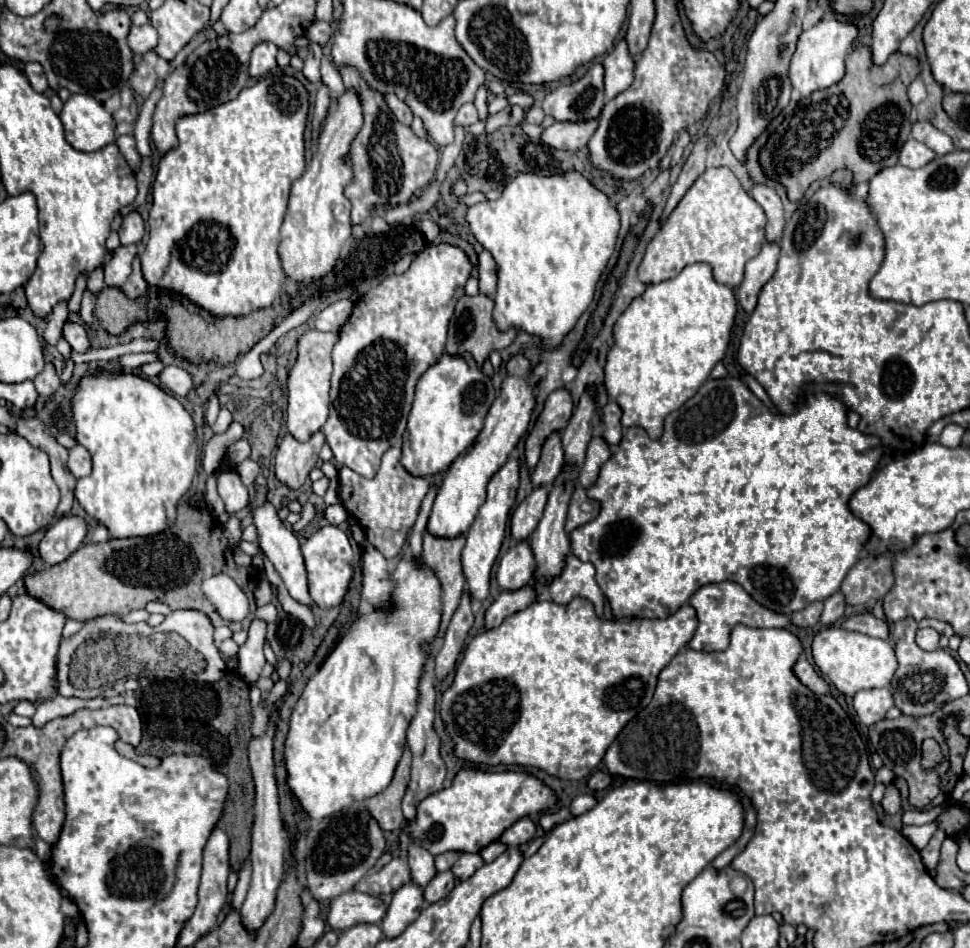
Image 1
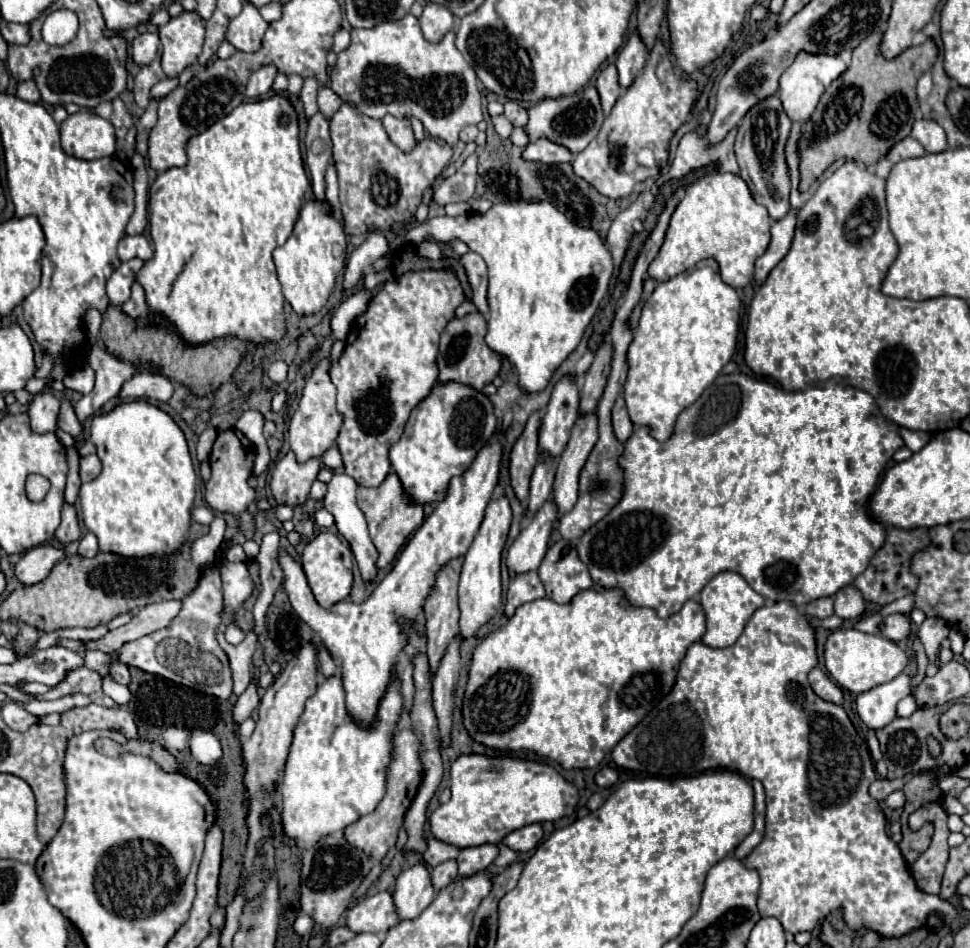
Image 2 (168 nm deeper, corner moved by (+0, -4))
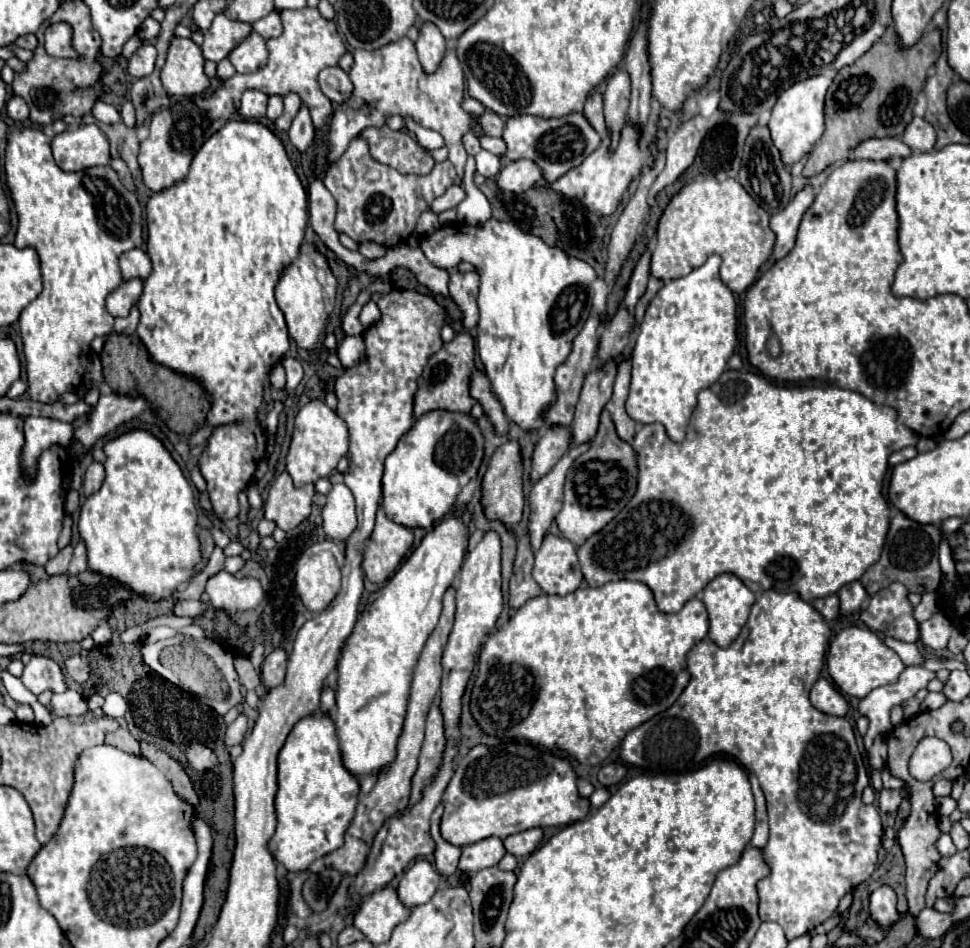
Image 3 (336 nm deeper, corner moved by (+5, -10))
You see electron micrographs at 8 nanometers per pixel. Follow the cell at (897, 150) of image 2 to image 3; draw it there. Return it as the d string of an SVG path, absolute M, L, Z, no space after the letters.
M883 137L883 139L865 139L855 149L853 155L857 159L871 159L871 161L891 161L895 157L911 155L909 147L897 137Z

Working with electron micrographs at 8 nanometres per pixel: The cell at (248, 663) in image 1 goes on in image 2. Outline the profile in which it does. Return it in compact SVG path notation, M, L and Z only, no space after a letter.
M250 681L248 689L238 697L236 707L234 707L234 721L242 723L246 717L250 717L254 713L254 709L258 707L260 697L258 697L258 685L256 681Z

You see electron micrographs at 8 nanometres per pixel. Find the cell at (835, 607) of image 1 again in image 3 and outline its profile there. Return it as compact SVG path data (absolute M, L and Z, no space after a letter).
M851 581L851 583L843 585L837 595L841 599L841 613L847 615L847 613L855 613L861 609L861 605L867 597L867 591L861 585L861 581Z

